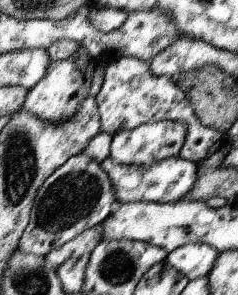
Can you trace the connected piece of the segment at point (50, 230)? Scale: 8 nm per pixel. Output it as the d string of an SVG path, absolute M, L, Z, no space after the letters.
M77 154L70 157L61 167L58 167L41 185L34 199L34 207L30 211L30 220L20 237L19 248L25 253L46 256L51 250L60 248L86 229L104 222L113 212L112 205L116 203L113 183L108 173L101 169L98 161L93 161L88 155Z

